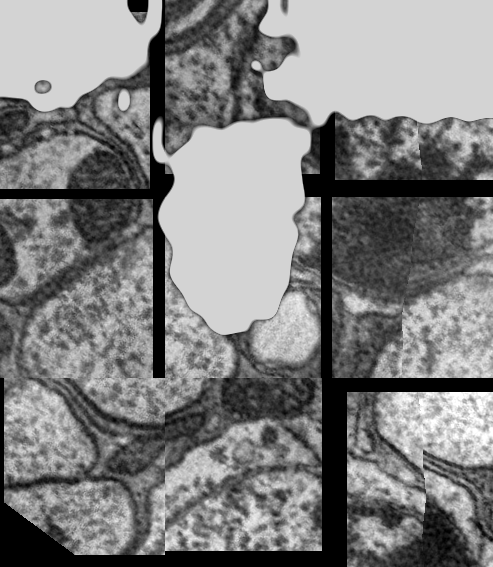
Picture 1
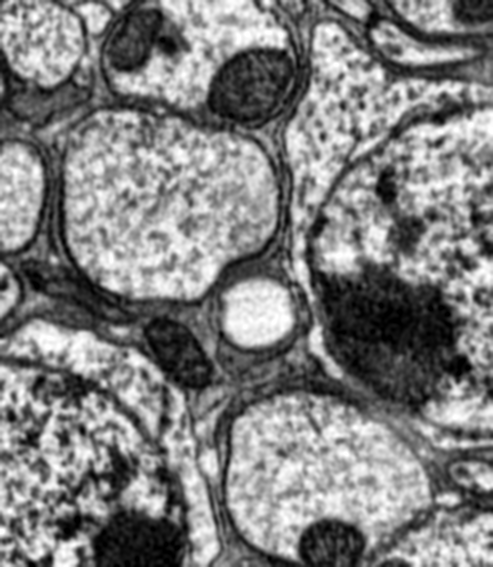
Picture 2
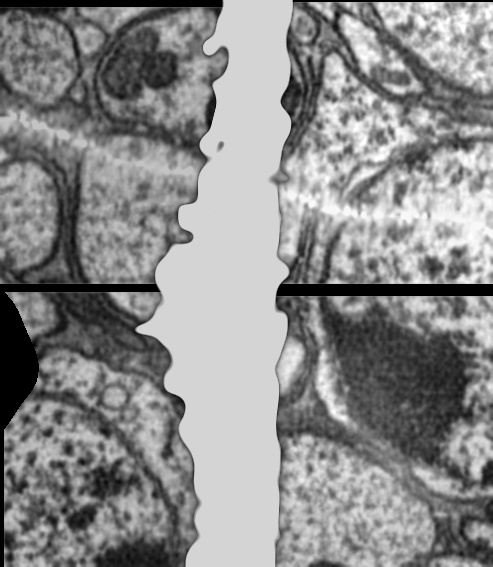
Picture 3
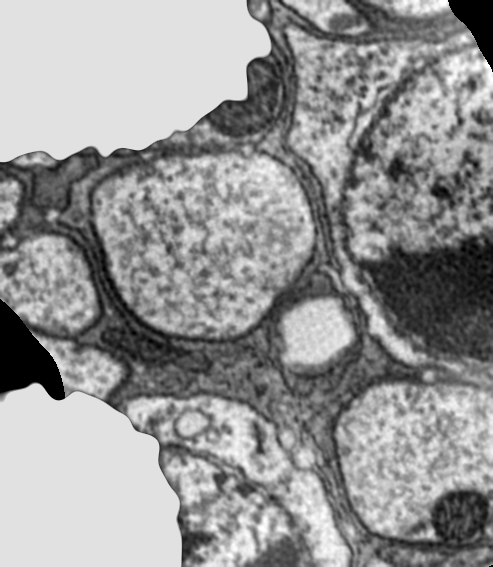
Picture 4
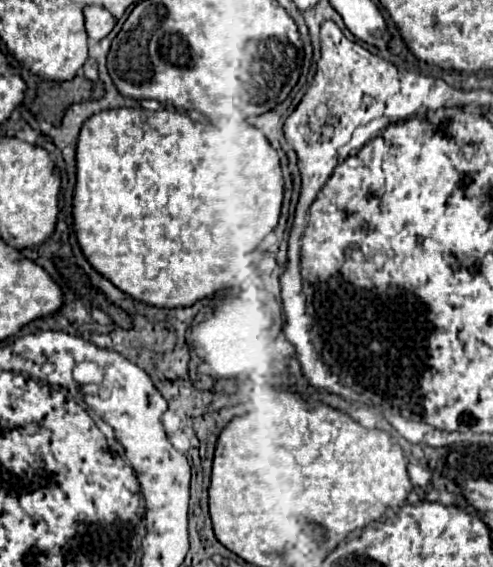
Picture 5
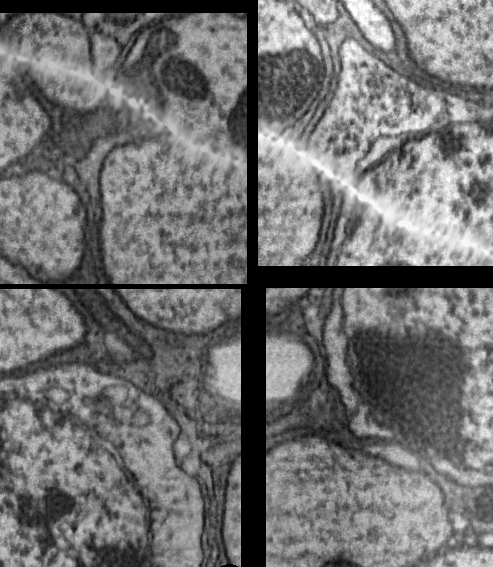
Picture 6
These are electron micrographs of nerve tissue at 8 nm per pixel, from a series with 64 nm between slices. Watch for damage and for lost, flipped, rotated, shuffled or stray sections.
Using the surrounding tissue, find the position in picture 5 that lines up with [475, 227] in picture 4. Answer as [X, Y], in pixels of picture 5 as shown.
[423, 276]

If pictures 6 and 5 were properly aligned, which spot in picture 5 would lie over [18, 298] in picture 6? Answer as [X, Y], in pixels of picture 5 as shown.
[4, 272]

